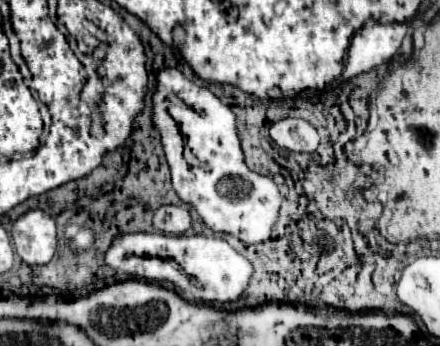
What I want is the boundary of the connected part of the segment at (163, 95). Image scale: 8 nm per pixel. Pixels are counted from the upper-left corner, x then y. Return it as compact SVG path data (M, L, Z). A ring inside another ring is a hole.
M176 68L158 72L152 106L152 124L160 134L172 170L172 186L180 200L194 206L204 224L214 232L232 234L242 242L266 240L278 216L280 192L268 176L256 174L246 166L232 108L220 102L208 88L188 80ZM156 104L168 104L170 114L178 110L178 114L174 114L178 122L162 120L162 106ZM224 178L226 188L218 188Z

